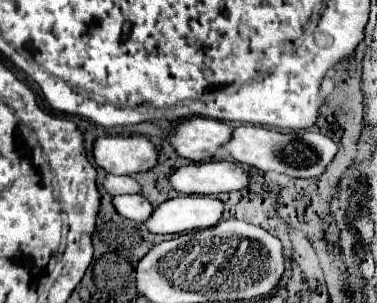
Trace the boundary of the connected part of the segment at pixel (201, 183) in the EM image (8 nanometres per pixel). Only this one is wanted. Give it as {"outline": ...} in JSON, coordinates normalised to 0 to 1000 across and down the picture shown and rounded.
{"outline":[[[538,531],[475,551],[443,584],[443,597],[469,637],[517,637],[512,624],[576,624],[576,630],[544,630],[544,644],[576,644],[645,624],[660,584],[634,538]]]}

